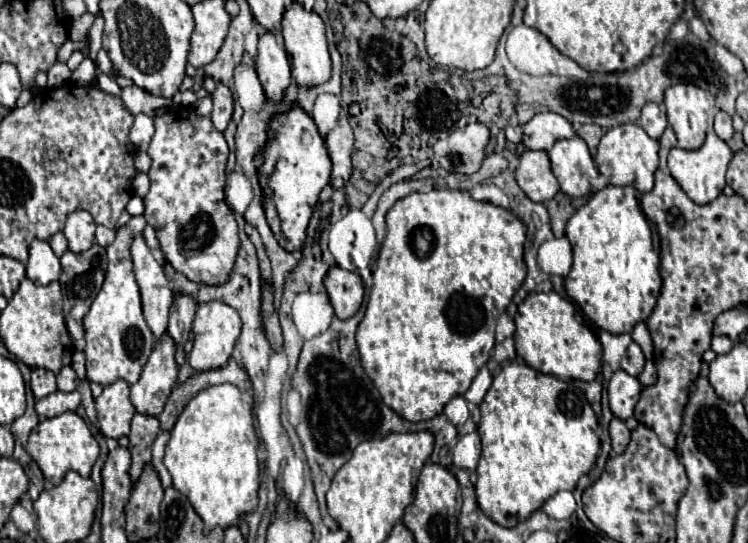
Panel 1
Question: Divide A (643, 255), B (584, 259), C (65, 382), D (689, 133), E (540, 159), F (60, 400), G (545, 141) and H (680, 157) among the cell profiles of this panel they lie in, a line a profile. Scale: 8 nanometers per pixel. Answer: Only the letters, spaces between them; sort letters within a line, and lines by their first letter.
A B
C
D
E
F
G
H

